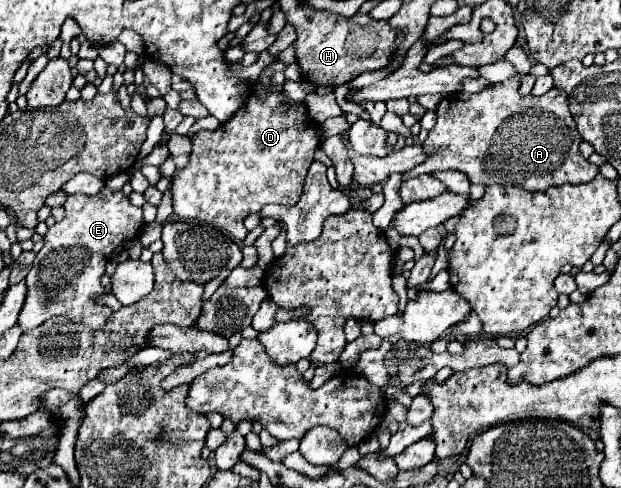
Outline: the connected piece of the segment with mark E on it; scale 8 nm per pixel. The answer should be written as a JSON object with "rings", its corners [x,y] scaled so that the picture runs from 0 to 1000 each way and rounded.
{"rings":[[[166,385],[156,402],[121,398],[105,414],[105,447],[79,467],[69,492],[69,508],[53,533],[47,561],[40,566],[43,611],[27,652],[27,668],[43,680],[66,668],[85,648],[108,648],[127,668],[159,676],[179,648],[179,631],[159,623],[156,611],[169,602],[163,566],[176,525],[208,488],[224,484],[230,467],[230,430],[214,422],[208,406],[192,389],[179,393]]]}

